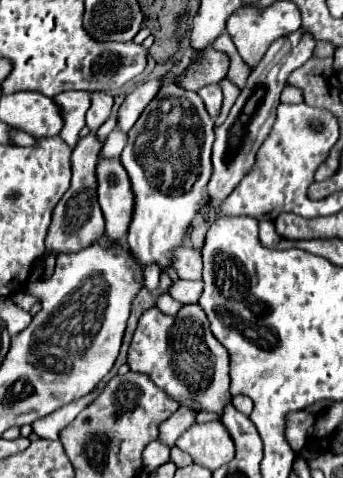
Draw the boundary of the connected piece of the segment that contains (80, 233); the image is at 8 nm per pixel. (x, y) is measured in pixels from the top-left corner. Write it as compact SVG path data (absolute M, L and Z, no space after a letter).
M91 131L87 137L81 137L77 147L73 149L71 155L71 187L67 193L61 197L53 211L53 221L45 239L47 251L55 253L75 253L81 251L83 247L89 247L91 243L99 241L105 233L105 219L101 213L101 207L97 203L97 177L95 177L95 167L99 163L99 153L103 149L103 141Z

